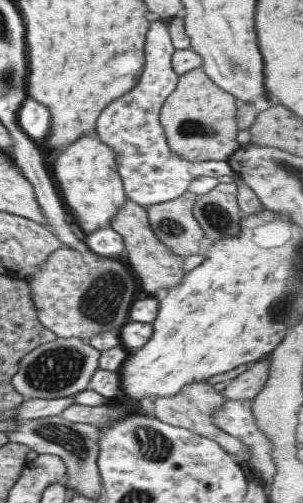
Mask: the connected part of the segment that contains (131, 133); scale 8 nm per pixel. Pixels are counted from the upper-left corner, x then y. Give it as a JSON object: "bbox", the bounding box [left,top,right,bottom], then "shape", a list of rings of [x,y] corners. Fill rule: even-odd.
{"bbox":[95,21,234,207],"shape":[[[168,21],[151,22],[144,45],[146,62],[139,82],[124,96],[109,103],[96,121],[95,131],[101,141],[117,154],[116,162],[126,197],[145,207],[178,198],[188,191],[189,184],[196,177],[217,178],[234,173],[226,161],[189,162],[169,147],[160,124],[160,111],[167,96],[178,85],[179,76],[172,66],[174,50]]]}

